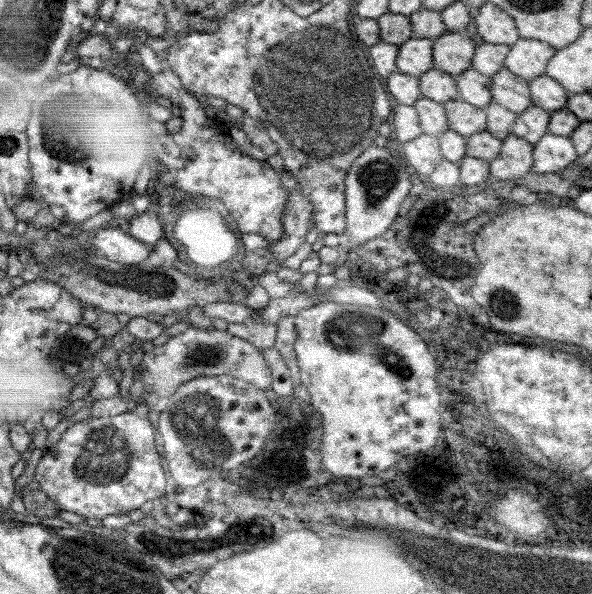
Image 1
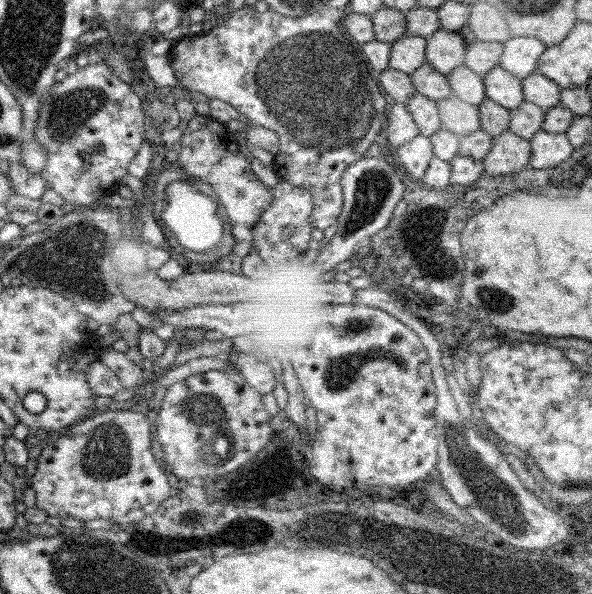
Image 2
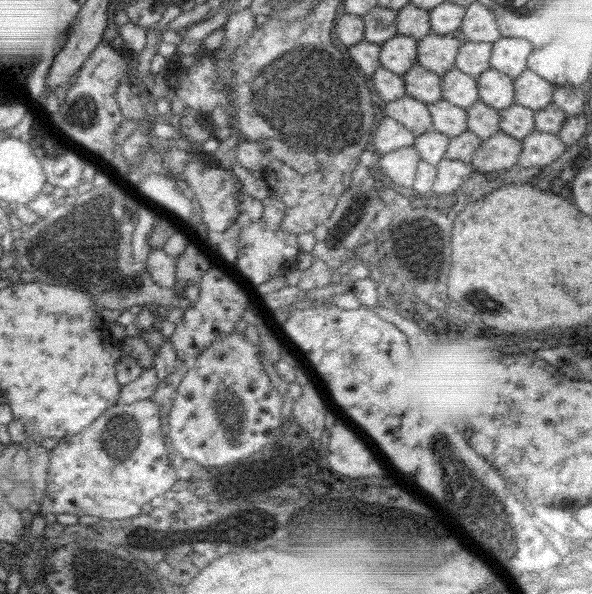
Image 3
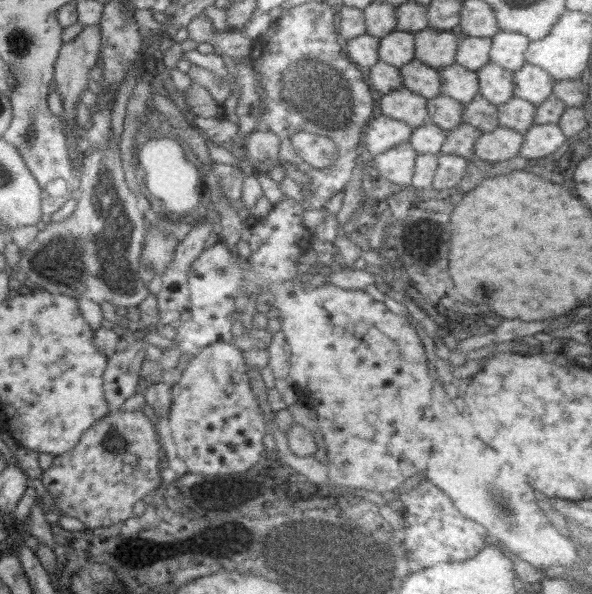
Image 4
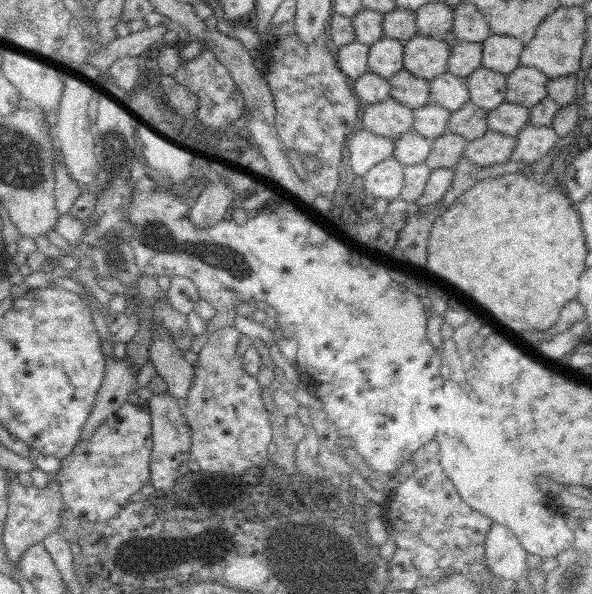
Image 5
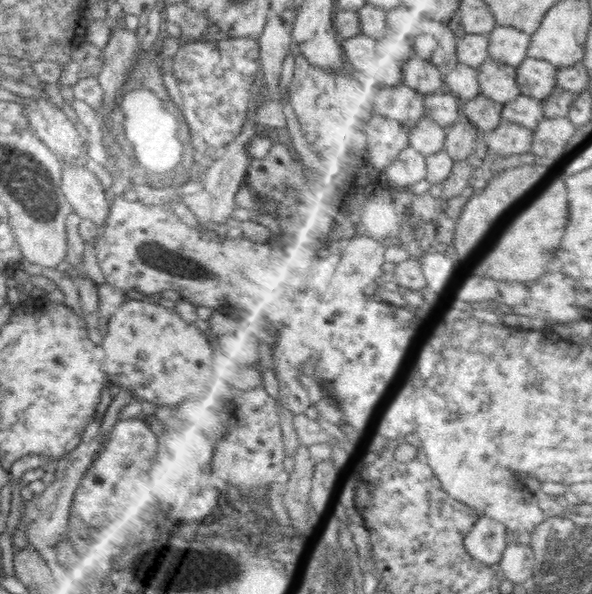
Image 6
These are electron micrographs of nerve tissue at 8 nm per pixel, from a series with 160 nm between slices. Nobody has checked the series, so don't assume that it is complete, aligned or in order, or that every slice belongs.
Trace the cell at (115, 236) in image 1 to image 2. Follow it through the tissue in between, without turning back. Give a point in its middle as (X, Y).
(131, 259)

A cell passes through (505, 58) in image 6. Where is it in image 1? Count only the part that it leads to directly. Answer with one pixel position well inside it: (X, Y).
(528, 59)

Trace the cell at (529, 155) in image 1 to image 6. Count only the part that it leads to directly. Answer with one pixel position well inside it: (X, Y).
(512, 139)

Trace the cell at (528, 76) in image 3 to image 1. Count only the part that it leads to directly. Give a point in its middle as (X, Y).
(547, 94)

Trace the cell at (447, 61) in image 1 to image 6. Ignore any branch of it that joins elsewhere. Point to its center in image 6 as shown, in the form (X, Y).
(434, 42)

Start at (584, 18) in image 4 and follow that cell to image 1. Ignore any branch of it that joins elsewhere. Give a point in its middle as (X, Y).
(584, 64)

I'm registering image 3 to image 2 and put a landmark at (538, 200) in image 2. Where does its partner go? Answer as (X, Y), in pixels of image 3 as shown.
(534, 204)

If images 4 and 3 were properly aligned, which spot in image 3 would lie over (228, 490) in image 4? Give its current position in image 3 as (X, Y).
(238, 480)

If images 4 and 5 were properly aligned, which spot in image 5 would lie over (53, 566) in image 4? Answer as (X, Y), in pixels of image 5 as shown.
(55, 563)

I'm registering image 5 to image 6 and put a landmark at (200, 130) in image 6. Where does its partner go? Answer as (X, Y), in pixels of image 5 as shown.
(190, 131)

